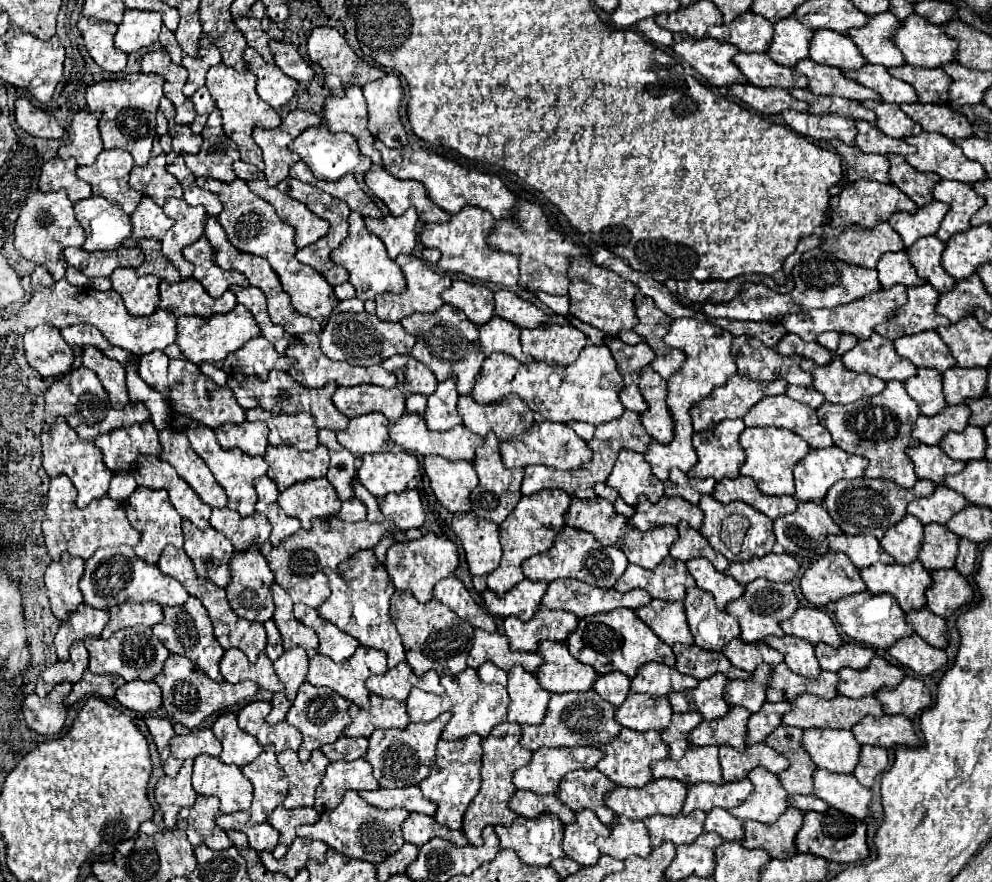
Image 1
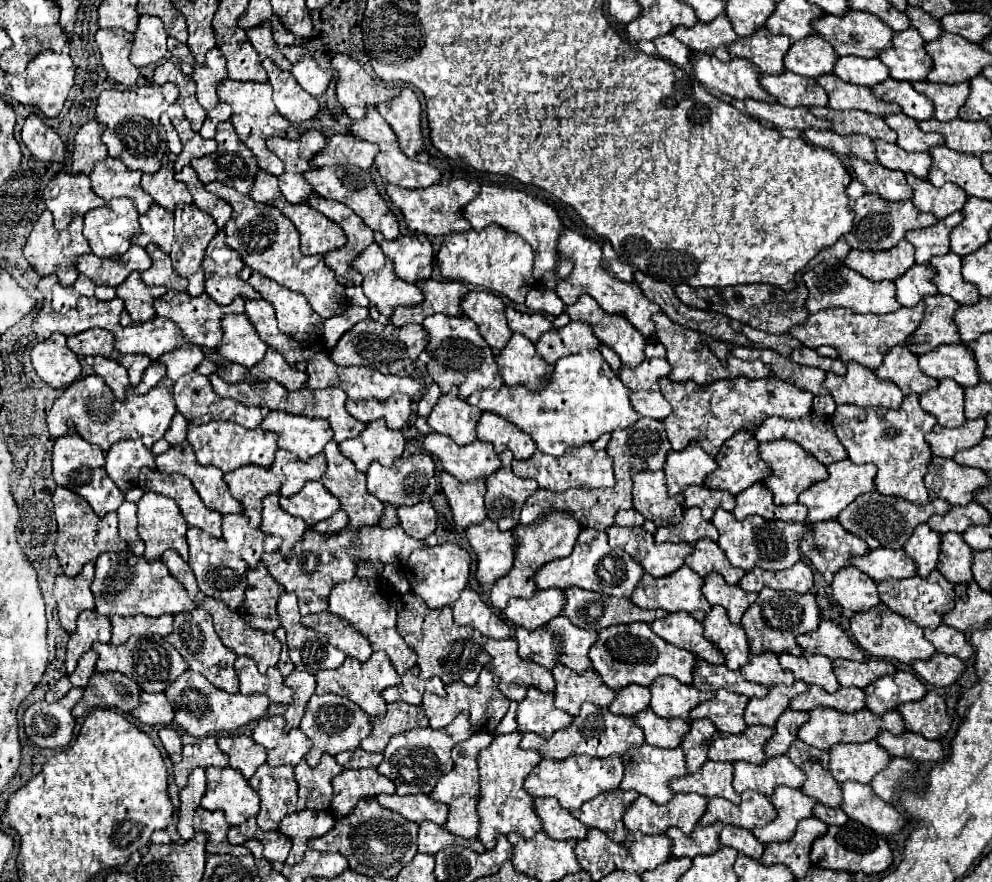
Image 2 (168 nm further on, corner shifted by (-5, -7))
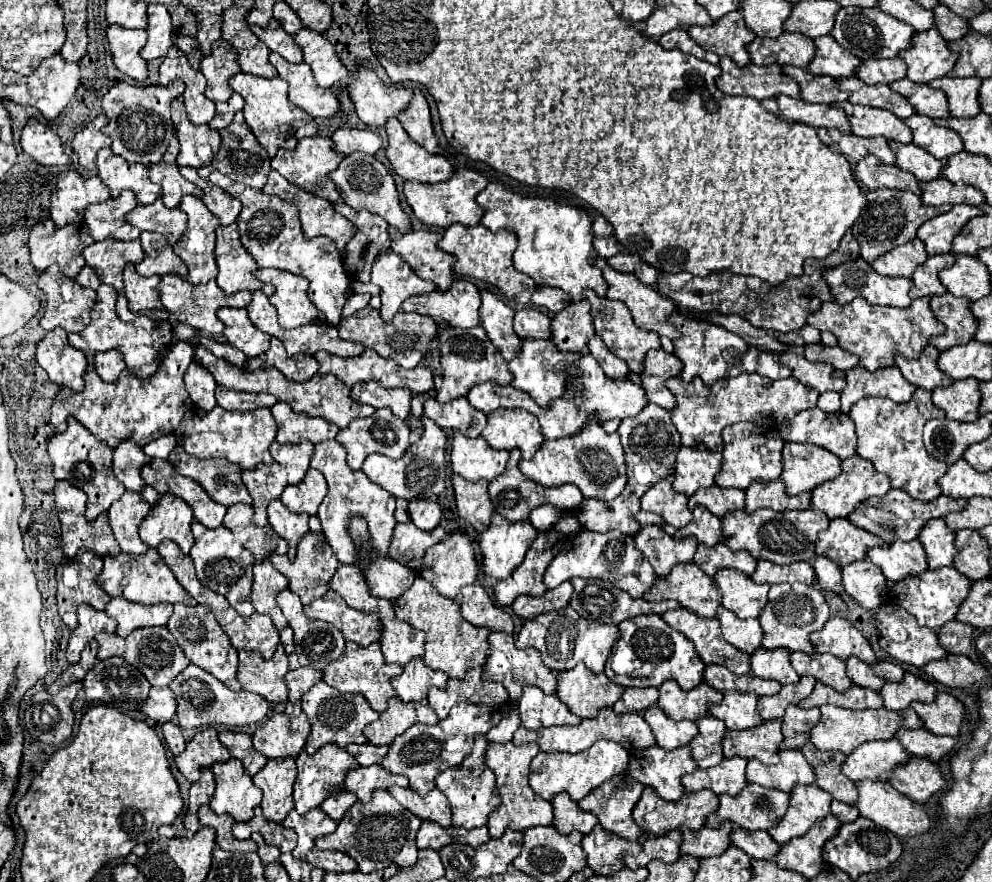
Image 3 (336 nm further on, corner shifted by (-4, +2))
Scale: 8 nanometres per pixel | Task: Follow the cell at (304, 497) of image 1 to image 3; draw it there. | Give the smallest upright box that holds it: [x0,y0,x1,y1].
[281,469,327,515]

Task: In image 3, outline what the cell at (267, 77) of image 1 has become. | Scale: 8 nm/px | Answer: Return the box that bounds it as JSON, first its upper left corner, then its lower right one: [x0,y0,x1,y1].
[269,53,339,119]

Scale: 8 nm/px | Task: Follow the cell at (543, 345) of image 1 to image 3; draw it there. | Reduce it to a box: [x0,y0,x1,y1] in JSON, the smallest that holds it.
[551,303,595,351]

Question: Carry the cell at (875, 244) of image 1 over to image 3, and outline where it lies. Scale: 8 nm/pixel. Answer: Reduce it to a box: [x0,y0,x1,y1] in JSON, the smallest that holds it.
[871,239,927,277]

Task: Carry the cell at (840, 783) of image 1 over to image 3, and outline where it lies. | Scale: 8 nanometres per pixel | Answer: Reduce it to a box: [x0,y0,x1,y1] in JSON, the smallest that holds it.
[857,781,931,837]

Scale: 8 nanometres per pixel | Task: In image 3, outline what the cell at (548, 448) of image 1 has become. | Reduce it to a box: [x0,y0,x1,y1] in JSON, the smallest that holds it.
[519,423,627,501]

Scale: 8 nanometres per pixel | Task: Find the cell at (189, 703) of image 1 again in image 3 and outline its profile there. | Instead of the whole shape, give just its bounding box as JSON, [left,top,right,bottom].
[171,665,269,729]

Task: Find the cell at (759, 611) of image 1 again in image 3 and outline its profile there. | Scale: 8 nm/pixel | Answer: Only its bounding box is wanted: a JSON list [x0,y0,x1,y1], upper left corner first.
[759,583,831,655]

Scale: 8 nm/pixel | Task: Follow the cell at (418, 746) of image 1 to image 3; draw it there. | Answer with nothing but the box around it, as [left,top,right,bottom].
[383,701,515,795]

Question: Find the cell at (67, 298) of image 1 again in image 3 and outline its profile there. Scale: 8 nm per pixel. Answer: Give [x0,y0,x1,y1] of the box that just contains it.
[37,265,95,333]

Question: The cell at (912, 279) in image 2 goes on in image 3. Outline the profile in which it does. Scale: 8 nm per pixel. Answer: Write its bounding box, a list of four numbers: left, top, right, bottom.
[911,253,955,299]

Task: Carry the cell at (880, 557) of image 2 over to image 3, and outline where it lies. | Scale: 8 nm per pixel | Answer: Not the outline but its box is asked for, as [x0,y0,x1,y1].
[867,539,929,581]

